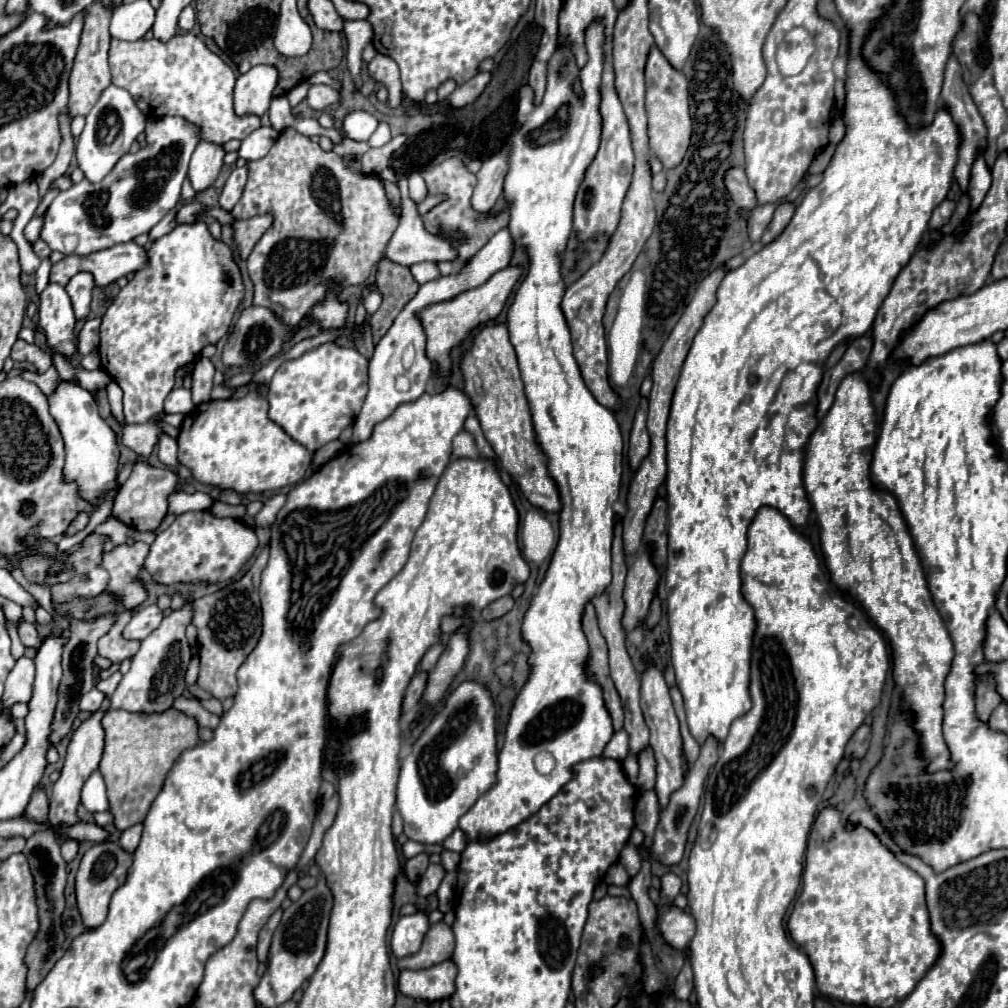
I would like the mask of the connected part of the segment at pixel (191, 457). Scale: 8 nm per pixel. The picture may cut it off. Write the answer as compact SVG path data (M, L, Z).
M249 384L249 392L241 398L229 400L209 400L193 408L191 414L185 416L181 432L179 432L179 464L187 466L193 472L193 478L201 484L219 488L219 490L235 490L239 494L249 492L265 492L279 490L283 486L291 486L303 480L307 466L311 464L311 454L307 448L291 440L281 426L277 426L267 416L267 398L259 392L257 384Z

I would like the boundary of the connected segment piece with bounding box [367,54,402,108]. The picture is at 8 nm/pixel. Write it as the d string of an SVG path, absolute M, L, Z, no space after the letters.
M377 54L377 56L367 64L367 68L369 68L369 76L371 76L375 82L381 82L381 84L389 90L389 100L387 100L387 104L389 104L391 108L399 108L402 101L402 85L397 64L395 64L389 56Z

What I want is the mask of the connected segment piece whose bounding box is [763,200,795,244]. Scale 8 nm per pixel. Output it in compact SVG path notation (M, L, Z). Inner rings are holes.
M783 200L783 202L777 204L773 220L771 220L771 224L767 226L767 230L763 234L763 244L769 244L771 240L775 240L783 232L785 224L789 224L789 220L793 218L793 208L795 206L791 202L787 202L787 200Z

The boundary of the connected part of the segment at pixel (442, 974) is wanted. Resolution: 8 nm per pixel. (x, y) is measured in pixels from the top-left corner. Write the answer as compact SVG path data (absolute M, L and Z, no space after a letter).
M443 960L431 968L401 970L399 992L417 1000L447 1000L455 992L457 966L453 960Z

